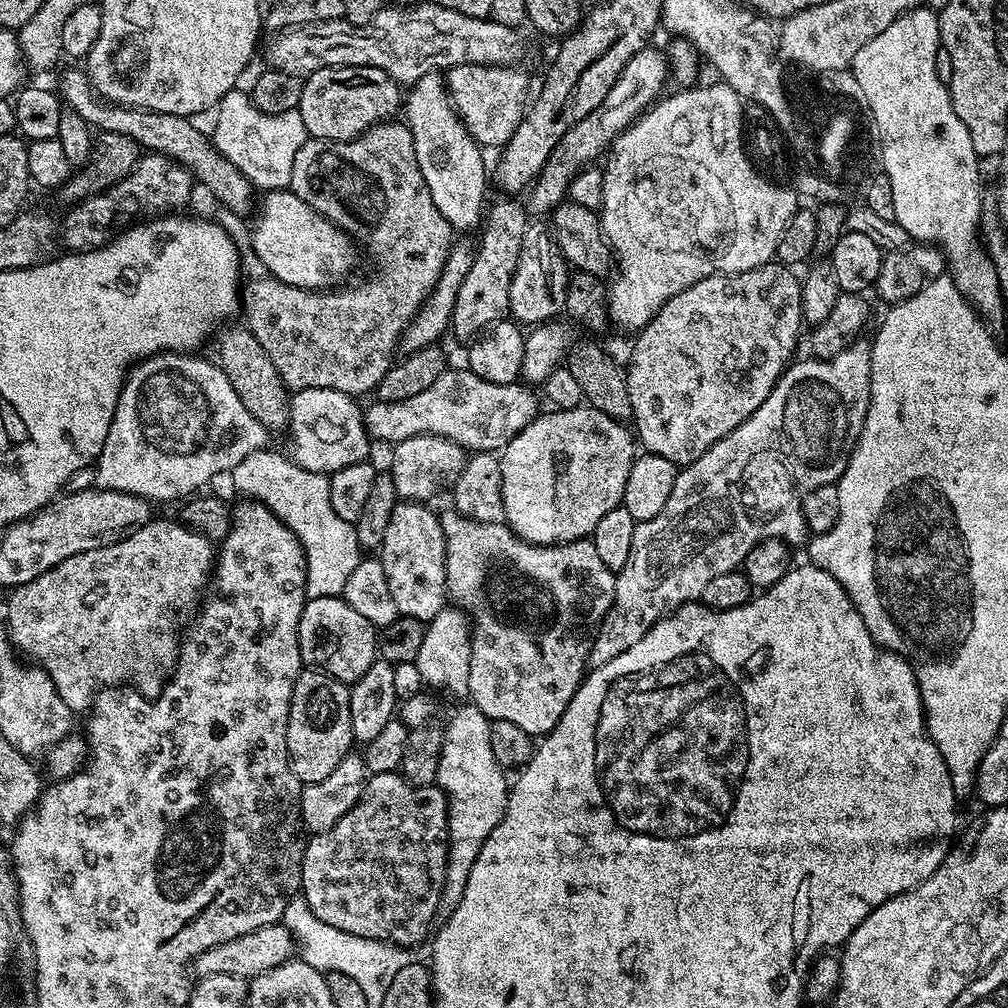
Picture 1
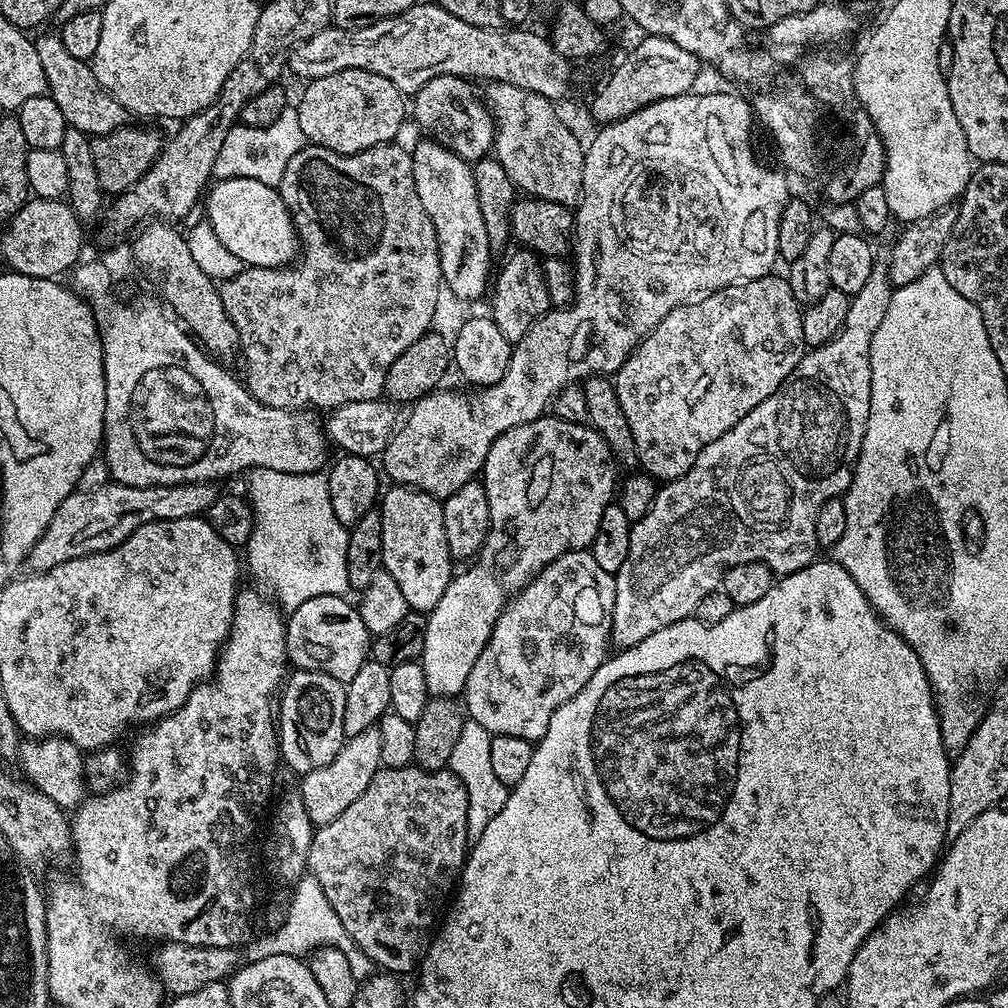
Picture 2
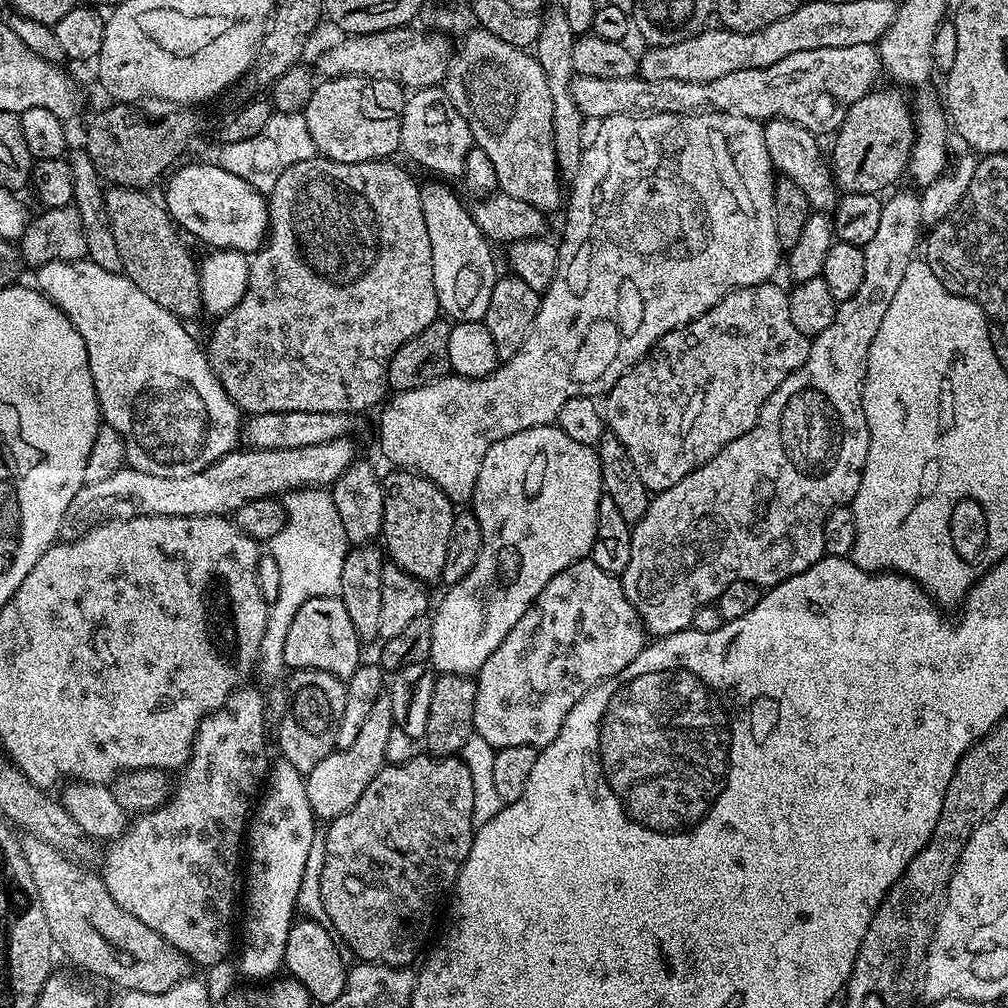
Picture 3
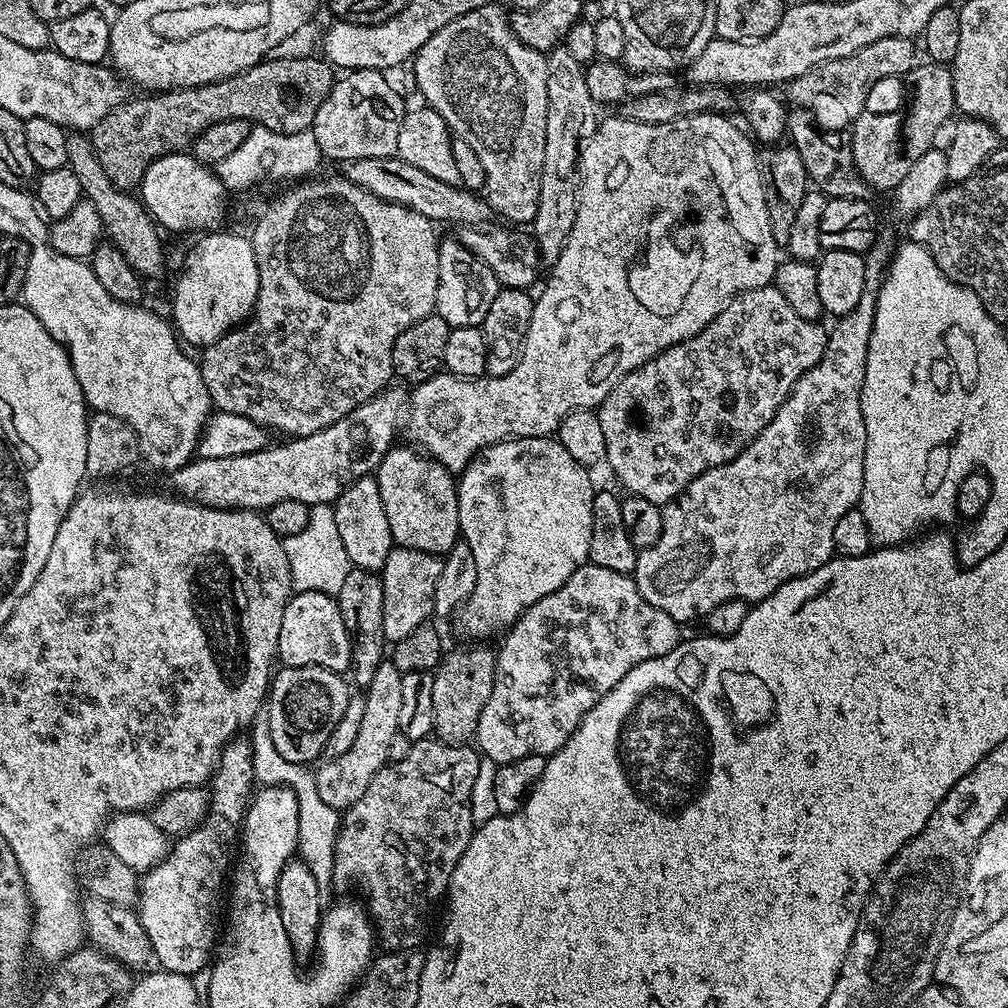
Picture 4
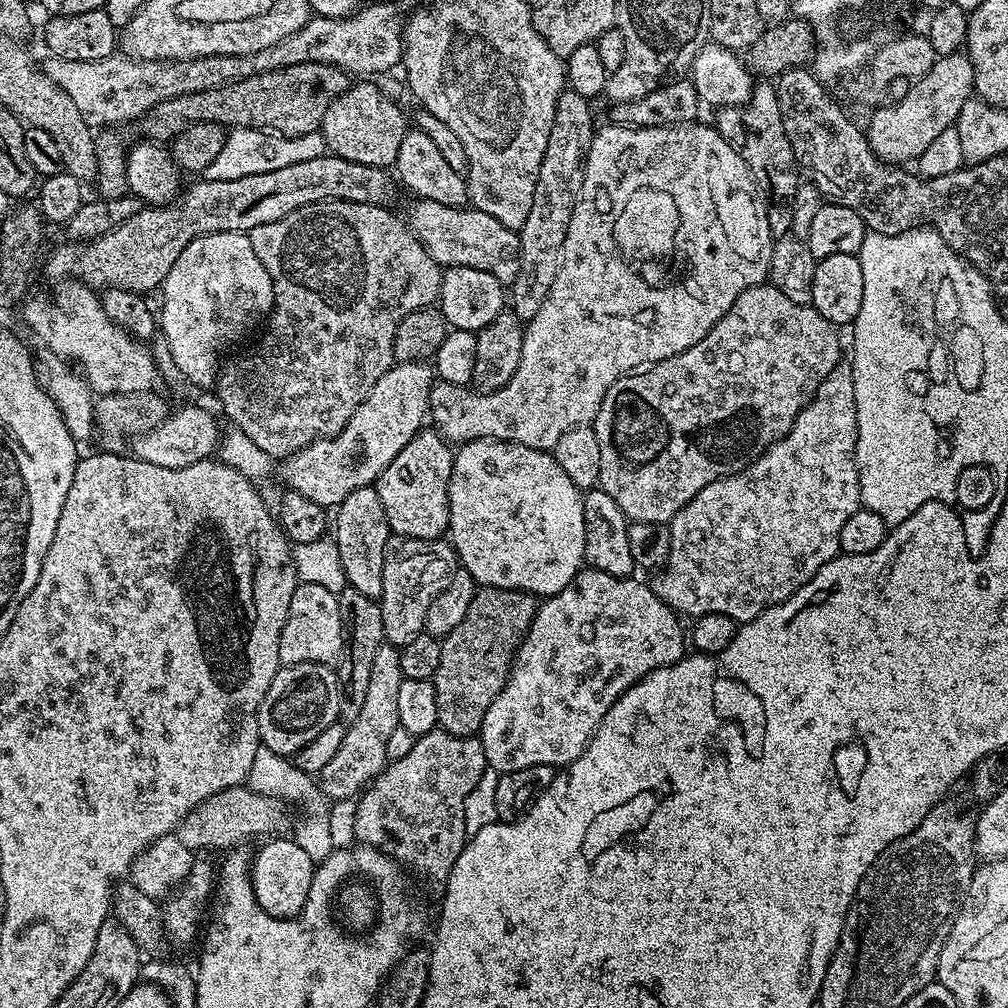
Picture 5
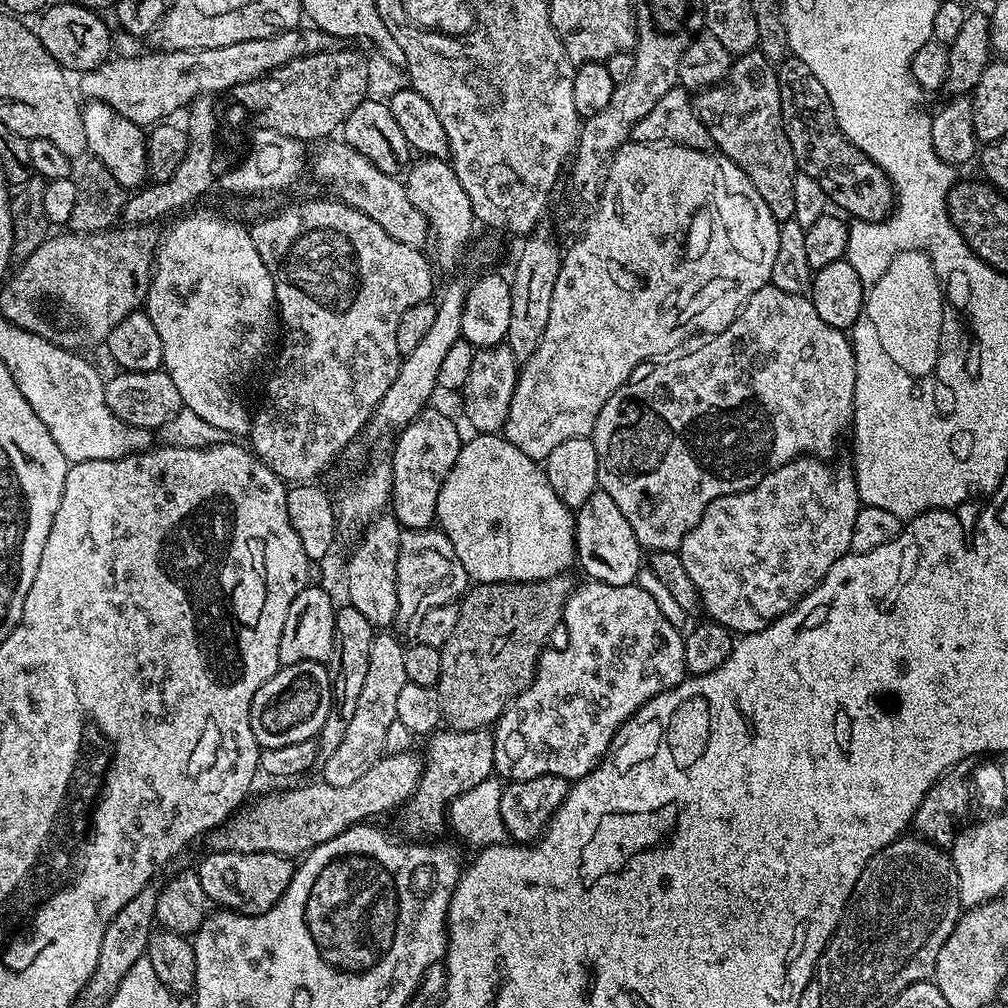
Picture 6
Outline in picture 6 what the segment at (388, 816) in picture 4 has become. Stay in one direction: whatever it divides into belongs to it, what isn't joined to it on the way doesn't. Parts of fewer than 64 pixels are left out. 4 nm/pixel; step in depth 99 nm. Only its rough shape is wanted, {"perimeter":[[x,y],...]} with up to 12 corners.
{"perimeter":[[488,728],[437,730],[416,792],[408,838],[436,838],[450,806],[494,772]]}

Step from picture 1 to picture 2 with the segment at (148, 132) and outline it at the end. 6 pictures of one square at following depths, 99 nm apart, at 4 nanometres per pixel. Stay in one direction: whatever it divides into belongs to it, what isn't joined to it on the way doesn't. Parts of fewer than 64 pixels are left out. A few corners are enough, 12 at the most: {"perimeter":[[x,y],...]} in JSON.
{"perimeter":[[59,35],[35,37],[47,95],[95,138],[129,123],[91,63]]}

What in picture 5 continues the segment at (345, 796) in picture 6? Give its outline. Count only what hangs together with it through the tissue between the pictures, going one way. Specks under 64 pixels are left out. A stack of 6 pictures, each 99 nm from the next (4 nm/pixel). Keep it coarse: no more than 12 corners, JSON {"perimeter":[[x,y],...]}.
{"perimeter":[[247,786],[190,810],[182,846],[236,850],[284,824],[285,801]]}

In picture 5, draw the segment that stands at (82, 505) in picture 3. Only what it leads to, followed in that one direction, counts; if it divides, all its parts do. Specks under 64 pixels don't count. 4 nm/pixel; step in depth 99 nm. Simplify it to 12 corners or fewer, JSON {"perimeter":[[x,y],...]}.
{"perimeter":[[393,363],[337,436],[283,457],[332,510],[425,427],[434,372]]}

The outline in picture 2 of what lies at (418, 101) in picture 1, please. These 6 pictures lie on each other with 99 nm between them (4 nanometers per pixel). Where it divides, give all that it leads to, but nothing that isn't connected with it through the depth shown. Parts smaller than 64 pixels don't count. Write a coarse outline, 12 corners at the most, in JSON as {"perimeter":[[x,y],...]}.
{"perimeter":[[424,138],[414,186],[440,243],[442,284],[490,288],[493,245],[472,164]]}

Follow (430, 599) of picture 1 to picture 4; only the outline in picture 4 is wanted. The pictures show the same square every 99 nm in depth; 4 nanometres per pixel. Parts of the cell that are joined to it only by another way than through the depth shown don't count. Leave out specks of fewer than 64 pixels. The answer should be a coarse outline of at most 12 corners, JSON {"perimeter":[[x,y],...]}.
{"perimeter":[[415,447],[374,473],[392,543],[443,558],[458,480]]}

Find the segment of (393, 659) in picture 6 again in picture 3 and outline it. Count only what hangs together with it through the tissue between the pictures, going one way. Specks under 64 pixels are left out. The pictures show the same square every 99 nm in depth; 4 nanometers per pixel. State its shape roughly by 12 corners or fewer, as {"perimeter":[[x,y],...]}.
{"perimeter":[[385,694],[354,742],[304,785],[310,810],[337,820],[383,770],[396,727]]}

